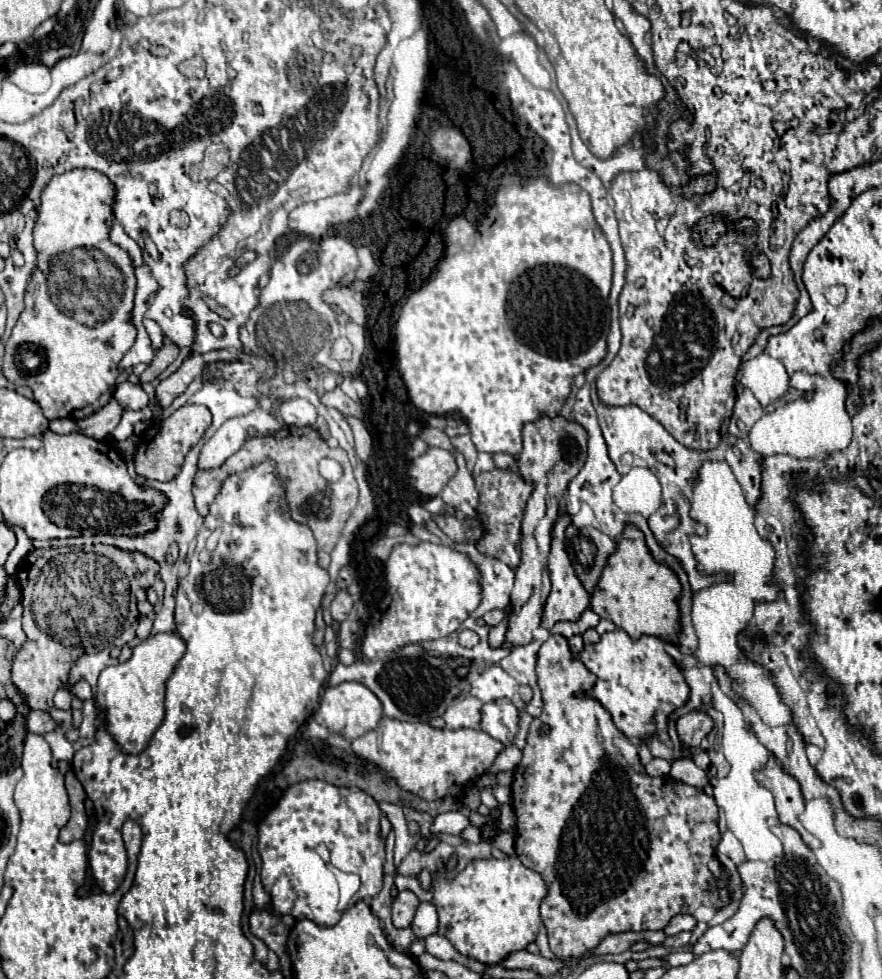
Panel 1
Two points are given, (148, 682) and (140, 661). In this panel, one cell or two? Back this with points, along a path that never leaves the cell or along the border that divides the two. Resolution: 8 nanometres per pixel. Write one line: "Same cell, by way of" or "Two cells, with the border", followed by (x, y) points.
Same cell, by way of (144, 679)

